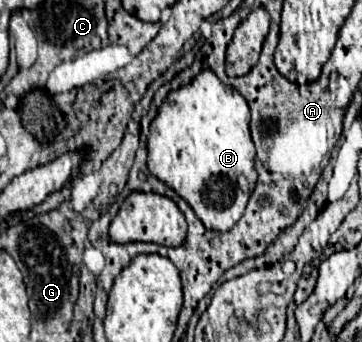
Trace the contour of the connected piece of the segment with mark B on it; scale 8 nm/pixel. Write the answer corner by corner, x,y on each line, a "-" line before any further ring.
201,71
187,87
171,93
151,123
149,173
183,197
207,229
229,231
245,213
253,193
255,145
249,133
247,101
223,85
213,71

